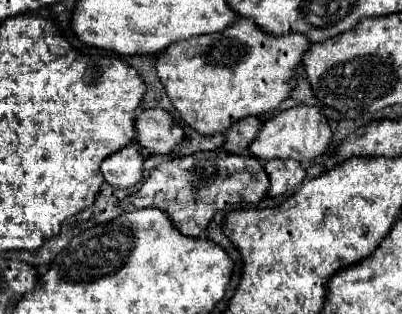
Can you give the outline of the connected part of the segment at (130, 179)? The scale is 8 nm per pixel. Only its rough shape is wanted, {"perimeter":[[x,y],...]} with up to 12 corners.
{"perimeter":[[132,143],[100,165],[112,187],[142,179],[142,147]]}

